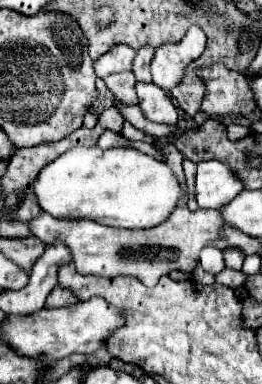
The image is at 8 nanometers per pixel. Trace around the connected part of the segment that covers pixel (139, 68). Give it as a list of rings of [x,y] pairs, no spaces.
[[[141,47],[133,59],[133,73],[139,81],[151,81],[151,73],[149,73],[149,63],[153,57],[153,47]]]

